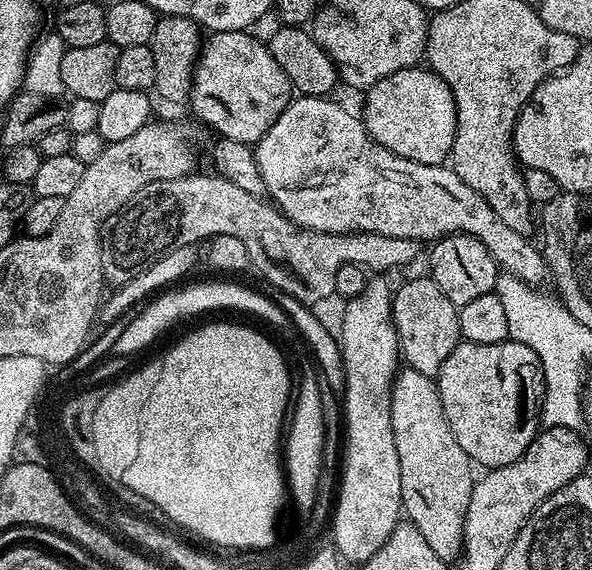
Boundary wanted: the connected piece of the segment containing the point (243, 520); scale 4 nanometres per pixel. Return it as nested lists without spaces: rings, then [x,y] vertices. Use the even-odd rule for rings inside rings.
[[[211,322],[200,330],[191,330],[180,342],[166,347],[167,370],[163,370],[163,382],[159,382],[159,390],[155,390],[155,398],[151,398],[151,414],[147,414],[147,426],[143,426],[143,450],[139,450],[139,462],[127,470],[127,482],[131,482],[131,490],[137,496],[145,496],[165,516],[169,516],[176,527],[192,530],[210,542],[240,542],[244,548],[257,547],[262,542],[270,541],[277,531],[275,525],[275,506],[285,502],[285,470],[282,465],[275,466],[275,438],[282,439],[285,430],[285,415],[293,398],[293,382],[287,371],[287,362],[283,354],[262,334],[251,326],[242,326],[239,322]]]

